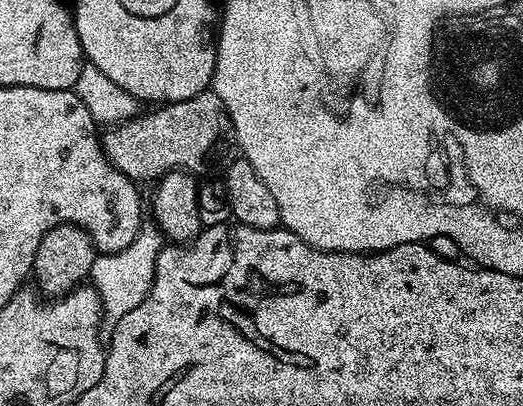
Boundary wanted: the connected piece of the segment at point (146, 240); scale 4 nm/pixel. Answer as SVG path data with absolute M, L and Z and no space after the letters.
M147 222L140 227L137 238L133 238L133 242L129 242L129 246L125 246L125 250L96 255L89 284L90 287L97 290L97 294L101 298L104 325L114 326L149 294L151 283L155 277L159 251L164 247L163 233L155 227L154 223Z

